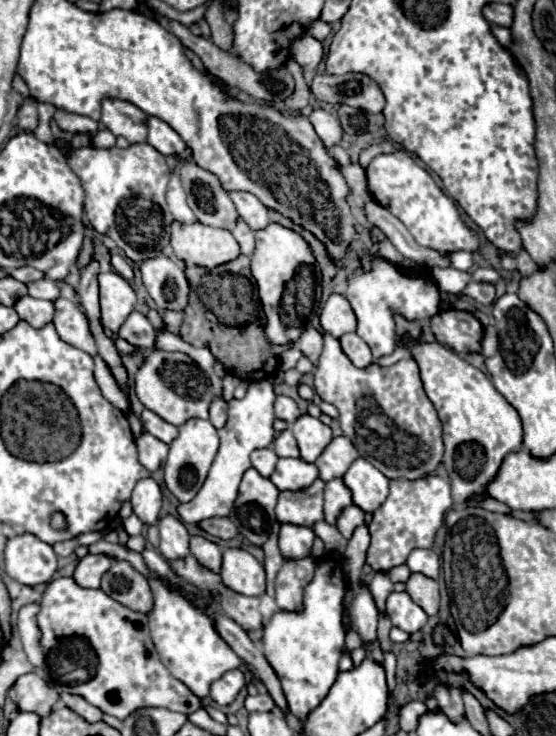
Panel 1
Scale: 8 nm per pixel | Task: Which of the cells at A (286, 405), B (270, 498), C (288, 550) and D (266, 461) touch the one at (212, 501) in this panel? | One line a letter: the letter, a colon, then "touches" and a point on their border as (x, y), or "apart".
A: touches (273, 408)
B: touches (237, 490)
C: apart
D: touches (253, 451)

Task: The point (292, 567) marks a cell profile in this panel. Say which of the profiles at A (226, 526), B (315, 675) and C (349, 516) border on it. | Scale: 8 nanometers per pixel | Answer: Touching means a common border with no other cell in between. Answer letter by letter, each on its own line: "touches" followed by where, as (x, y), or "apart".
A: apart
B: touches (302, 594)
C: apart

